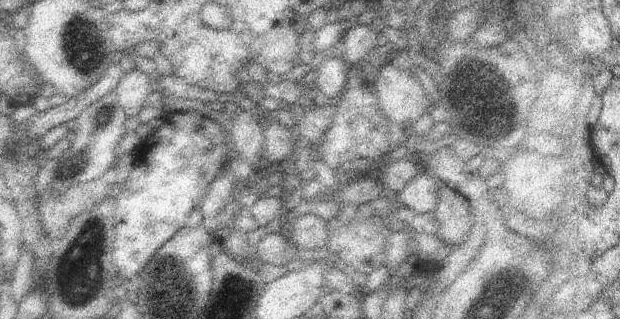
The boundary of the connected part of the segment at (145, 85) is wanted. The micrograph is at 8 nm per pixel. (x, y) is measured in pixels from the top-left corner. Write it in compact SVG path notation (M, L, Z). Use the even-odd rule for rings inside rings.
M138 68L126 74L119 74L115 92L118 104L126 116L140 114L142 108L145 107L146 98L153 92L151 83L152 77Z

